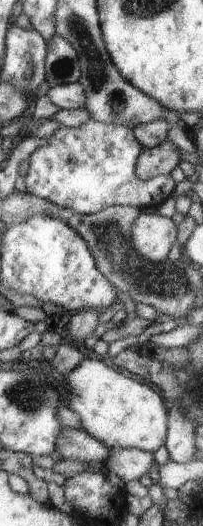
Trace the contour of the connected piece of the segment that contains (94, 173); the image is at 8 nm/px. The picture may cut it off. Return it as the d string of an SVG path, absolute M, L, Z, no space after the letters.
M91 117L80 127L68 128L62 125L48 137L44 147L40 146L40 149L29 155L28 171L24 177L26 191L78 215L90 215L110 206L130 206L141 210L158 208L172 196L177 183L170 174L142 181L135 172L136 159L142 150L142 145L134 137L134 130L123 125L106 125Z

